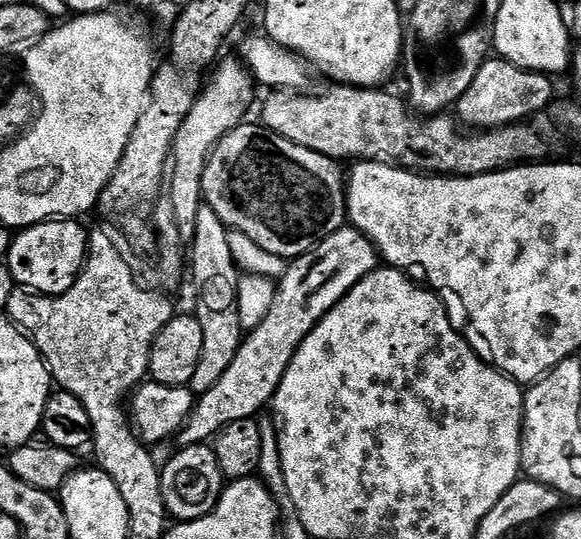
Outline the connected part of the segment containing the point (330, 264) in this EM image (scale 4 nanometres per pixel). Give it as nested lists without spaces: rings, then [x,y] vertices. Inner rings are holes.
[[[343,226],[335,230],[323,242],[319,242],[311,251],[298,256],[286,267],[285,273],[279,278],[275,302],[271,302],[271,310],[267,310],[267,318],[259,322],[259,326],[244,333],[239,350],[235,354],[231,366],[223,373],[223,378],[211,386],[211,390],[200,393],[193,405],[189,420],[181,427],[175,437],[177,448],[186,448],[196,444],[212,441],[217,433],[223,431],[231,422],[243,422],[254,419],[261,407],[268,405],[273,395],[279,390],[279,382],[283,382],[283,374],[287,374],[287,366],[291,366],[291,358],[299,350],[299,346],[315,330],[315,326],[330,310],[343,299],[349,291],[363,278],[367,278],[379,267],[379,253],[374,244],[355,227]]]

